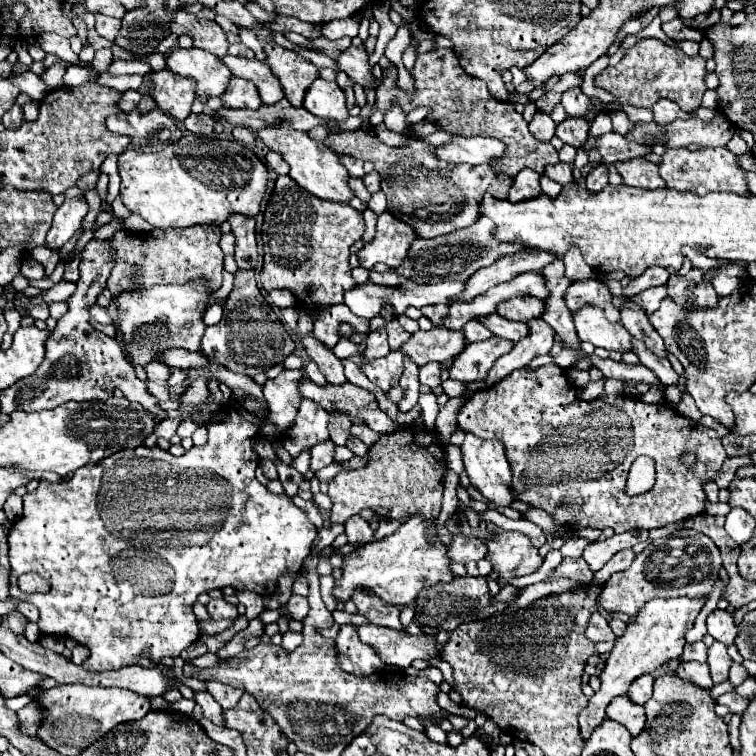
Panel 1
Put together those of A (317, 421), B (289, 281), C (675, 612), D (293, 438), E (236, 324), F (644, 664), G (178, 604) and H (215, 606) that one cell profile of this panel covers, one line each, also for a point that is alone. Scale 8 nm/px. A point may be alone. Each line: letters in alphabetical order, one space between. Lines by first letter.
A D
B
C F
E
G
H

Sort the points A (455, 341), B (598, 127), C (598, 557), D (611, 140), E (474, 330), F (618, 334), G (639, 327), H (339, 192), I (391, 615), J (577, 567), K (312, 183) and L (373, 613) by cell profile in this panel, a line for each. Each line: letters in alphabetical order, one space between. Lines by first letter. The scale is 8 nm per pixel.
A
B
C
D
E
F
G
H K
I L
J

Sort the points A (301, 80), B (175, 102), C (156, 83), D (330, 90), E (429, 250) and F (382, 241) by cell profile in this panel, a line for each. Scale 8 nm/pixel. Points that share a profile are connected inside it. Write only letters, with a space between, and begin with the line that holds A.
A
B C
D
E
F

